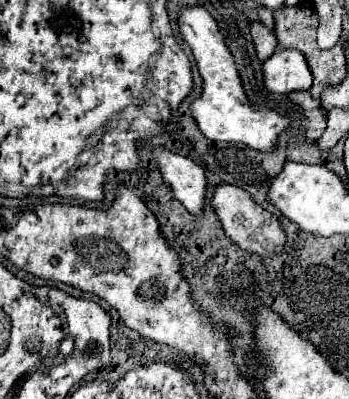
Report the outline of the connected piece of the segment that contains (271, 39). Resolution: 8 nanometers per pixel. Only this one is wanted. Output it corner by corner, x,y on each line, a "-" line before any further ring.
253,23
251,25
251,37
253,37
253,45
255,45
255,53
257,53
257,59
263,63
267,61
275,47
277,47
277,39
275,39
275,33
269,31
265,25
261,23

